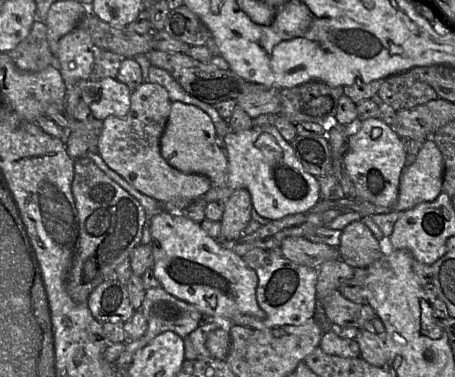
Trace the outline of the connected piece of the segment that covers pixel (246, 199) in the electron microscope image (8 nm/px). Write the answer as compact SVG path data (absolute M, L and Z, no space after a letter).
M237 189L225 200L223 216L220 220L224 241L232 241L243 235L251 220L252 201L246 189Z

